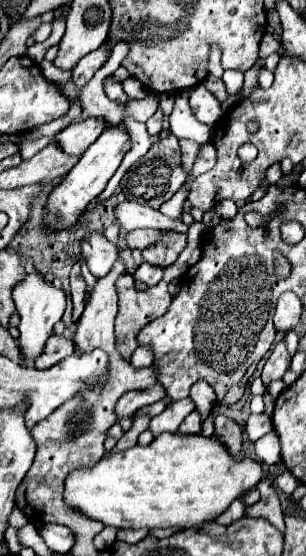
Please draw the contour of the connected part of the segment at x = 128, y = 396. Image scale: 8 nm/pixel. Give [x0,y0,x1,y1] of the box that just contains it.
[115,384,167,420]

